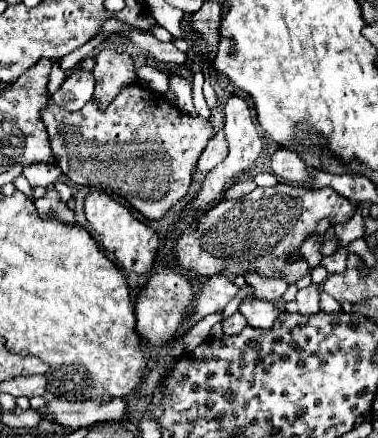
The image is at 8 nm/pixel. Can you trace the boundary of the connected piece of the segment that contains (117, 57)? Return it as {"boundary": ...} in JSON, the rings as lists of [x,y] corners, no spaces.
{"boundary":[[[108,43],[98,55],[94,65],[94,101],[98,101],[98,107],[104,111],[114,97],[130,83],[136,81],[136,67],[132,57],[126,53],[124,45]]]}

